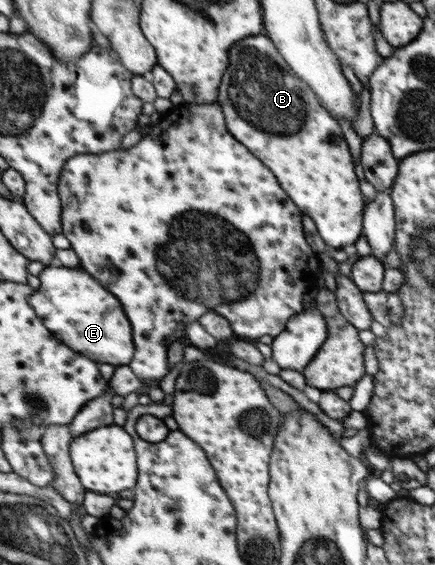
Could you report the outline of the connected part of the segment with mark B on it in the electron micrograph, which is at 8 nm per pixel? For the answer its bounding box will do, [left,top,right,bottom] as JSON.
[216,33,365,251]

